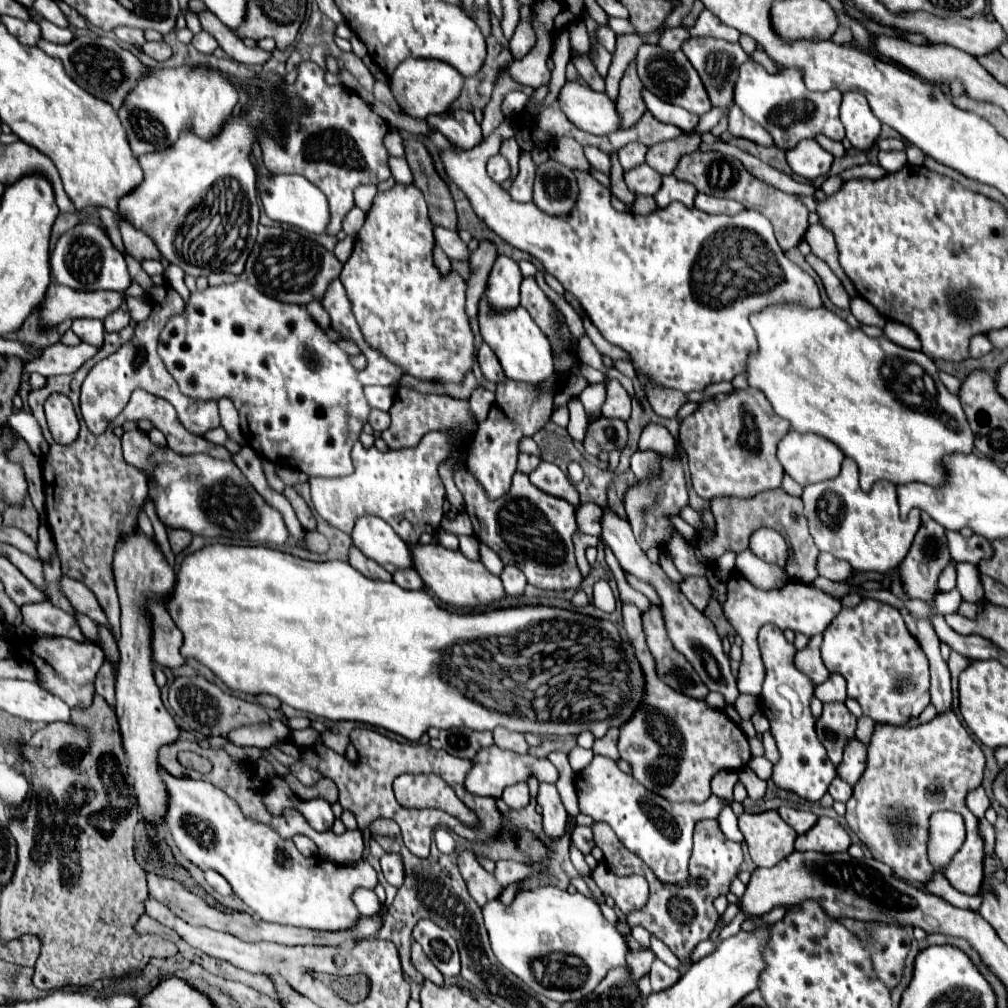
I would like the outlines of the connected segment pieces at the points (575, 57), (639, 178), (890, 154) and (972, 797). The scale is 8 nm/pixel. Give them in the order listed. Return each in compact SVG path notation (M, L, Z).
M572 51L570 61L574 63L574 67L576 67L578 73L582 75L582 79L584 79L592 89L596 89L596 91L604 91L604 79L602 79L600 73L596 71L596 67L594 67L594 63L590 61L588 55L580 55L580 53Z
M646 163L626 171L624 181L634 195L654 195L662 185L662 177L654 169L650 169Z
M880 151L878 161L888 173L894 173L902 169L902 165L906 165L906 153L904 151Z
M974 789L974 791L970 791L970 793L966 795L966 807L968 807L978 819L984 817L988 805L990 805L990 799L988 799L988 795L986 795L984 789Z

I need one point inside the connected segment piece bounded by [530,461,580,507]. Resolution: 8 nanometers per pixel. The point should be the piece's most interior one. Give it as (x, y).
(548, 477)

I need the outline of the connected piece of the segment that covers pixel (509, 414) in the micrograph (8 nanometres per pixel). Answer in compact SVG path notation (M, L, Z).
M508 379L504 385L496 387L496 405L490 409L488 419L478 425L466 459L470 475L480 483L488 499L498 499L510 491L518 461L518 441L522 437L532 437L548 421L552 411L552 397L546 395L546 389L552 383L554 379L546 381L546 385L538 385L538 389L530 389L530 385L518 385L516 381Z

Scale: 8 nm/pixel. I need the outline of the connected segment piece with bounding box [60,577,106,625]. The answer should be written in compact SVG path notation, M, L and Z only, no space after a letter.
M60 577L60 591L66 595L66 599L72 603L72 607L78 613L88 615L96 623L106 625L106 617L98 605L94 593L90 593L90 589L86 589L86 585L82 585L70 577Z

